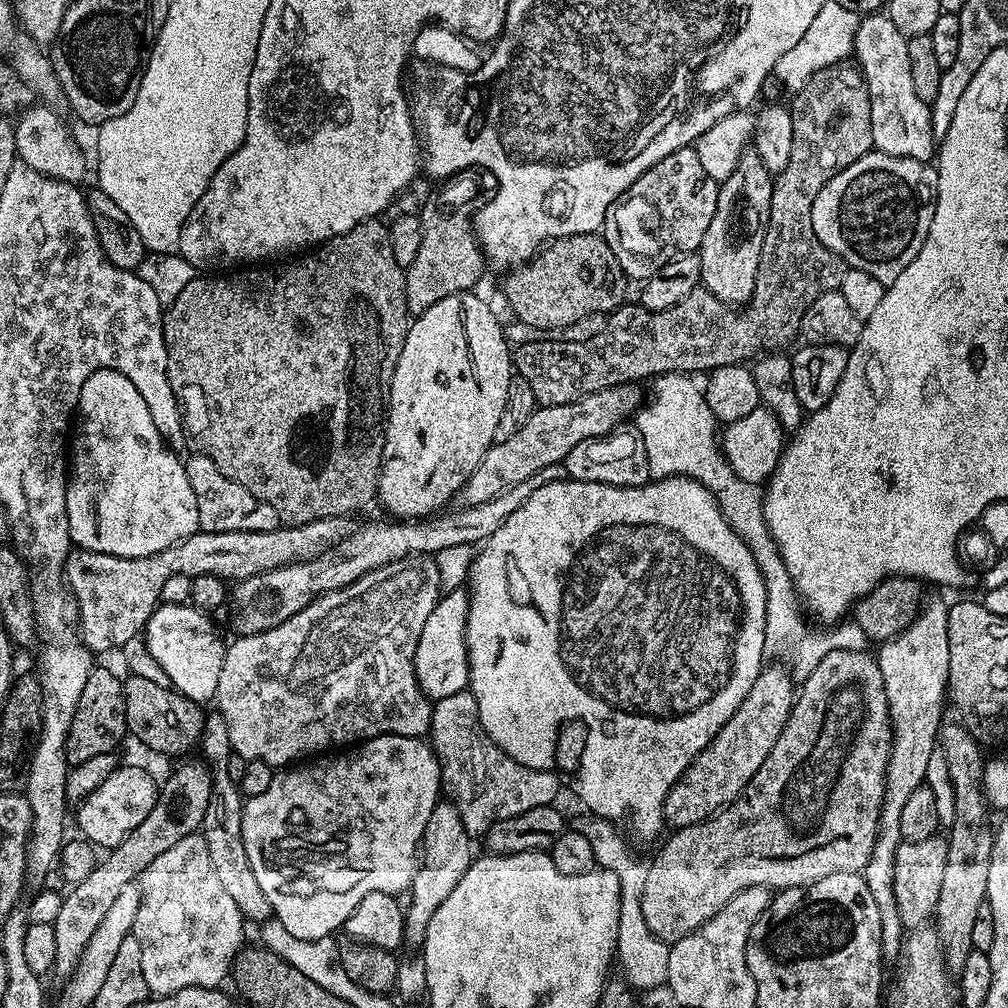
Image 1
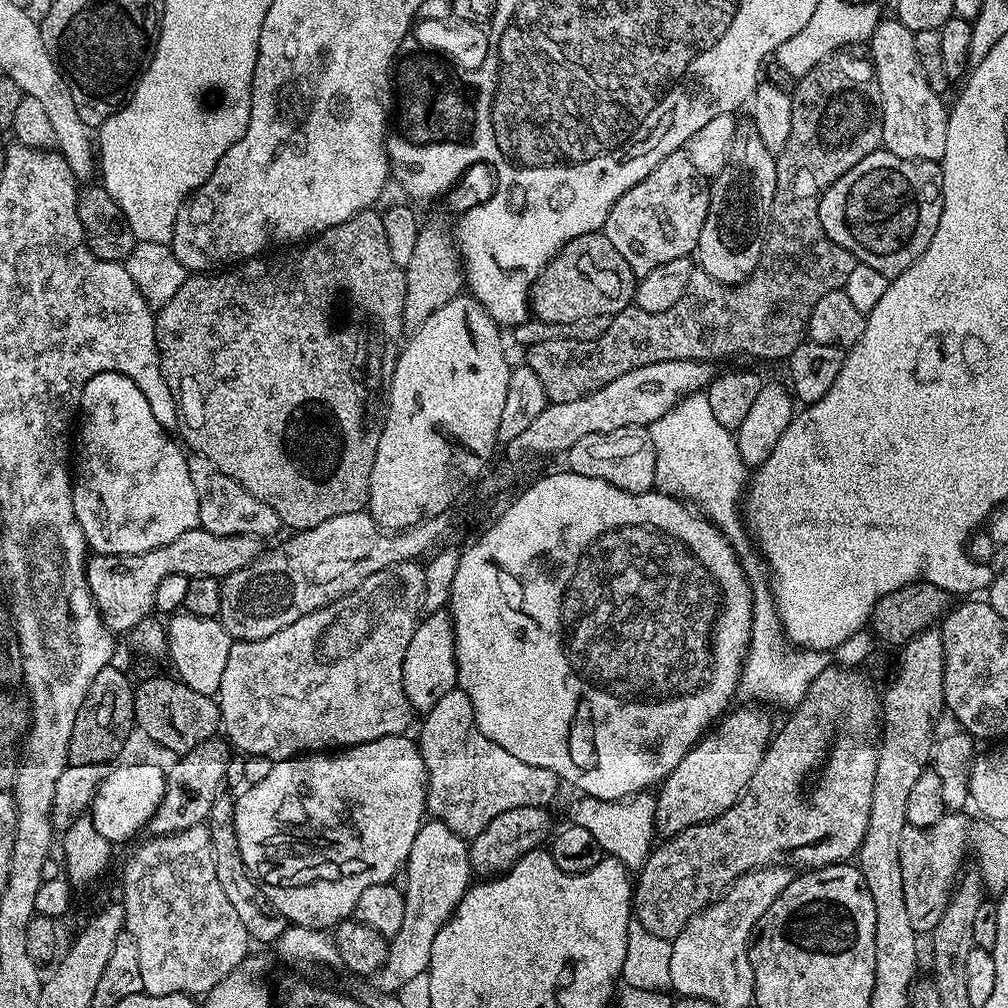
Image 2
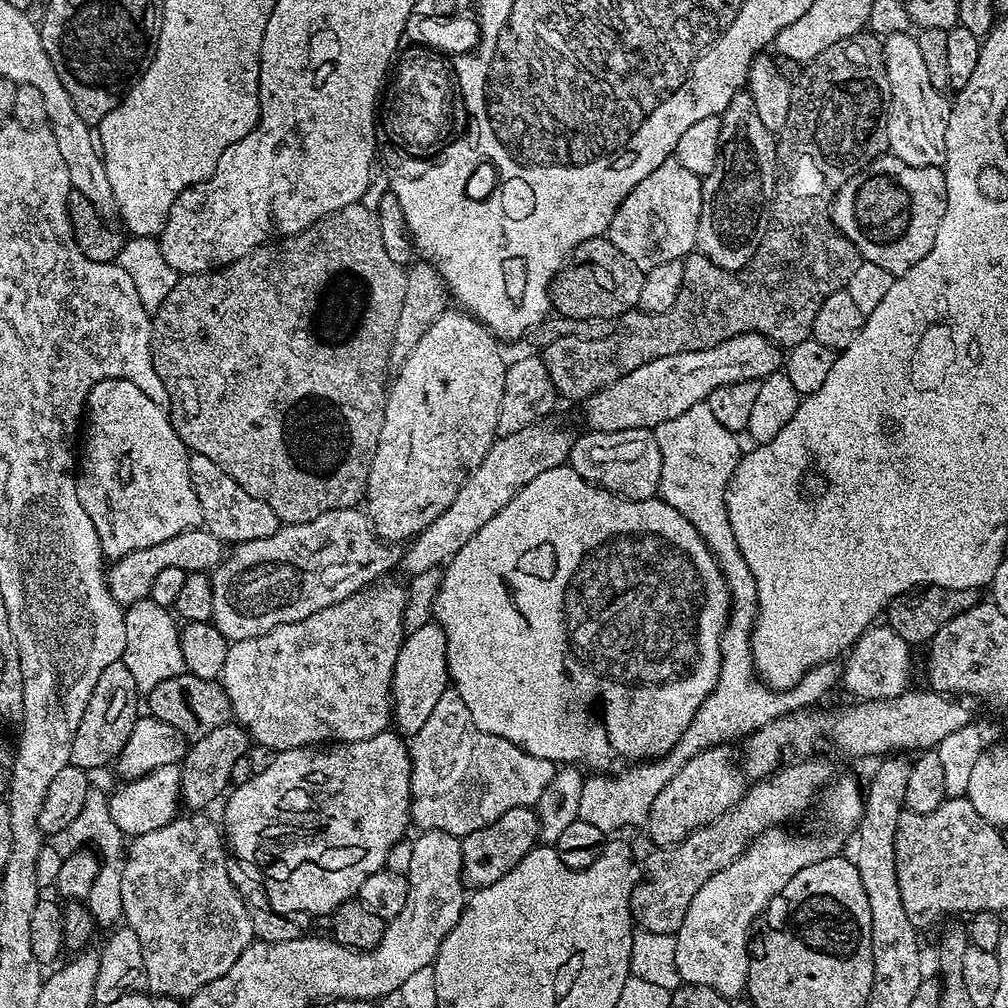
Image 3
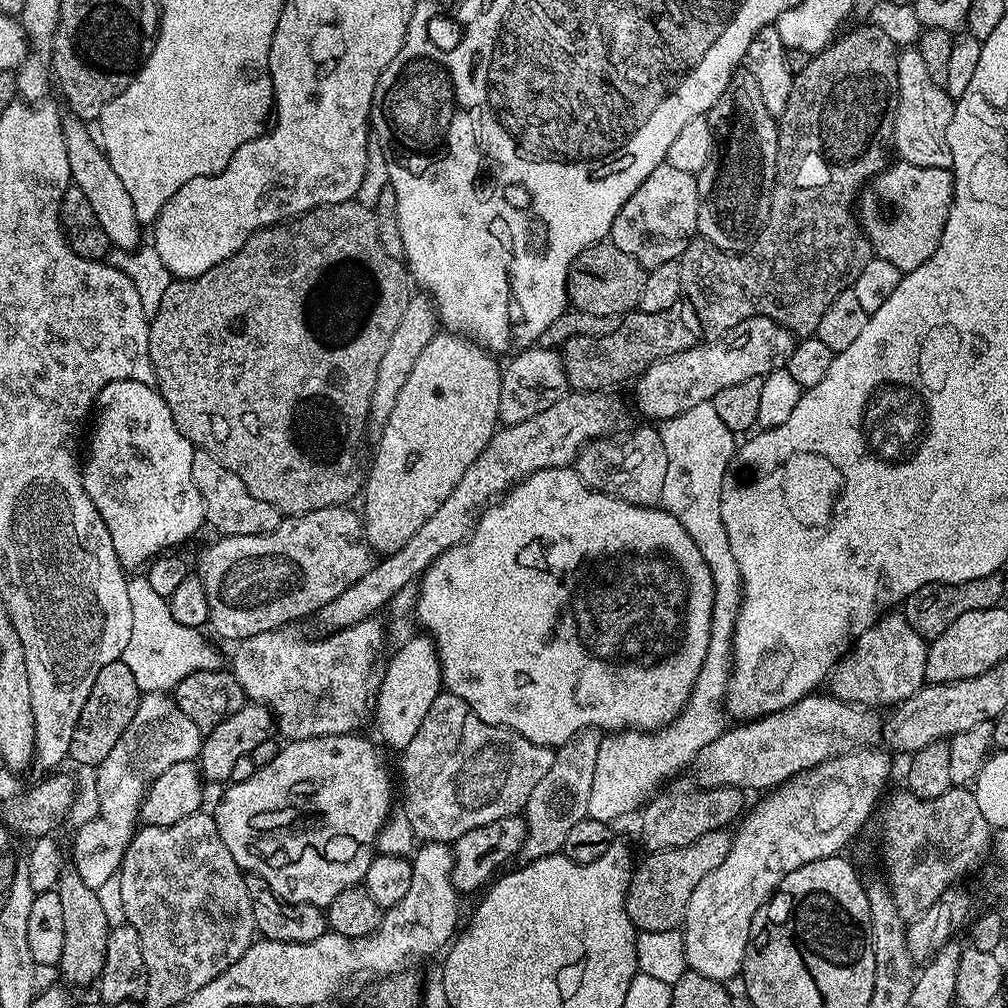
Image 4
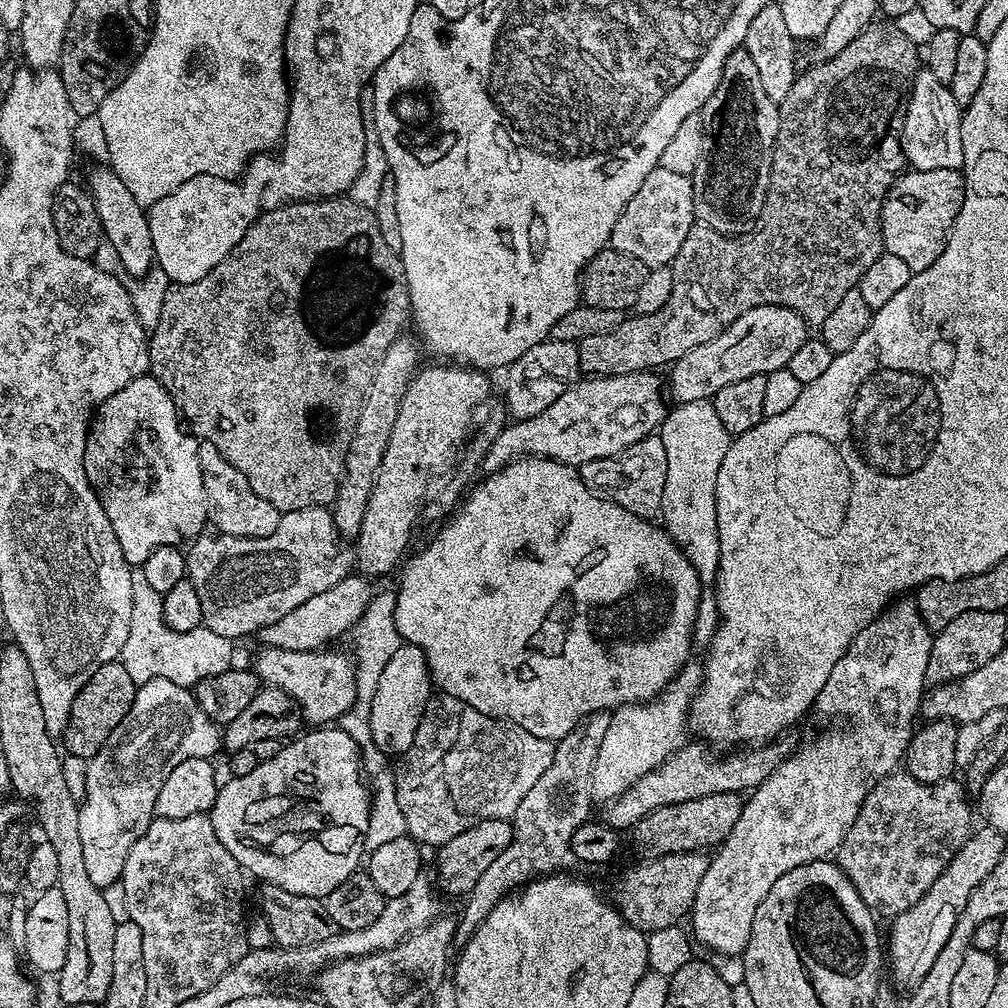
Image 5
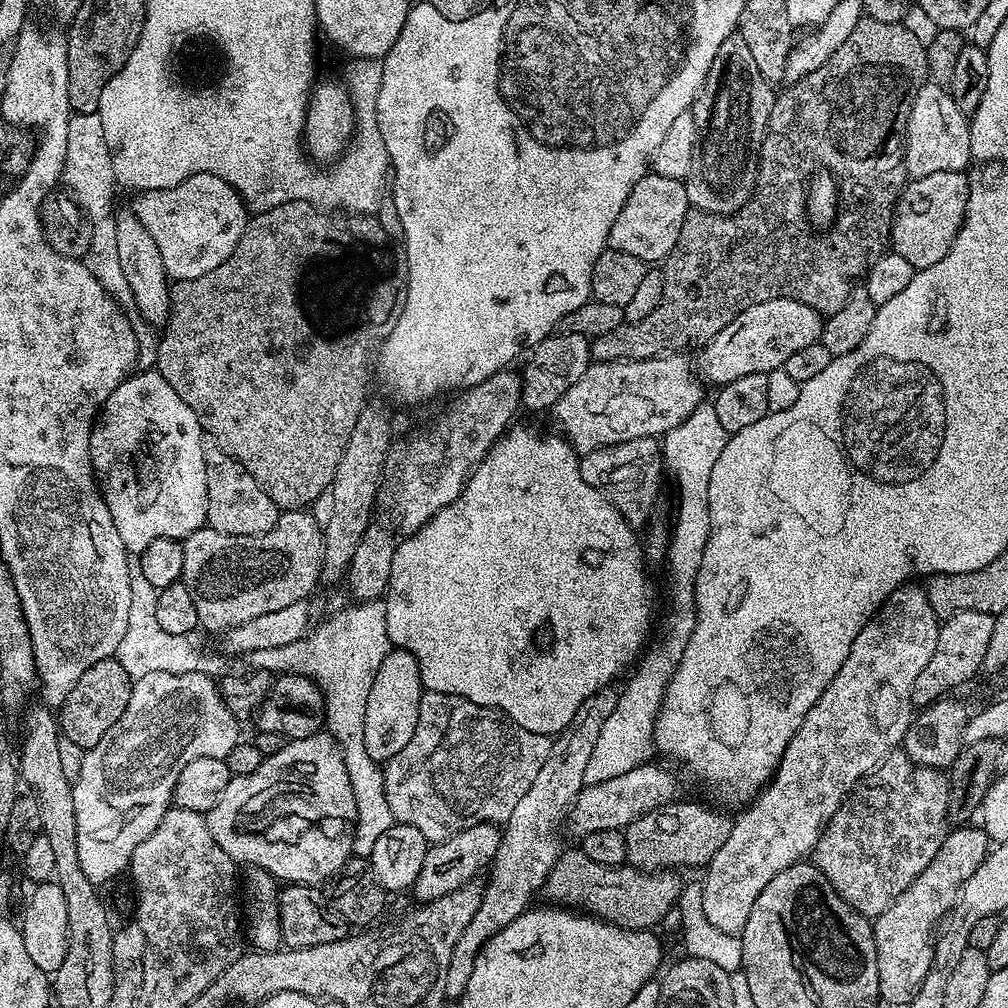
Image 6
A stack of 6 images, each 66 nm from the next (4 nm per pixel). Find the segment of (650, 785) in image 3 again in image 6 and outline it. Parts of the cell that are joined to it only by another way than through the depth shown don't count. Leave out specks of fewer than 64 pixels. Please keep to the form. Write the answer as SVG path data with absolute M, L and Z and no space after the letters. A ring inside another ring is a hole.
M702 402L674 430L662 438L662 455L667 471L676 479L676 521L671 521L671 540L666 565L672 571L670 604L688 604L688 592L696 595L696 572L702 566L702 556L710 534L710 474L722 446L726 446L730 433L722 430L722 422L711 403ZM648 660L648 664L640 662L631 676L632 681L625 686L624 692L622 688L617 695L614 714L602 722L602 734L598 734L598 743L586 766L585 785L610 782L610 778L618 778L620 774L626 774L626 770L634 770L651 757L648 755L653 755L656 716L660 713L664 691L668 689L664 680L664 664L660 664L660 660Z

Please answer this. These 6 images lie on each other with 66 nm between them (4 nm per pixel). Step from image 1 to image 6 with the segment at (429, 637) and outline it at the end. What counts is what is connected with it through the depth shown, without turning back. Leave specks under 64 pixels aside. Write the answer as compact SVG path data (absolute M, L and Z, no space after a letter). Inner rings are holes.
M393 647L383 659L370 689L370 698L367 699L365 742L370 758L386 762L394 758L394 754L398 754L398 750L402 750L402 746L406 746L410 738L414 738L420 700L425 691L414 654L410 654L405 648Z

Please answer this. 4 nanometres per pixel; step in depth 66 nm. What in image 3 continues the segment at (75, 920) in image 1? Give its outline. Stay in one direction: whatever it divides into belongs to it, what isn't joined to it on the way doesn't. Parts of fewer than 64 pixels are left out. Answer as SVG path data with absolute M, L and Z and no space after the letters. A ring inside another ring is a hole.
M235 722L218 726L218 730L210 730L202 738L191 741L180 764L180 799L183 807L188 810L204 810L207 804L223 797L229 791L232 779L230 770L234 770L234 762L248 755L250 737L247 728Z

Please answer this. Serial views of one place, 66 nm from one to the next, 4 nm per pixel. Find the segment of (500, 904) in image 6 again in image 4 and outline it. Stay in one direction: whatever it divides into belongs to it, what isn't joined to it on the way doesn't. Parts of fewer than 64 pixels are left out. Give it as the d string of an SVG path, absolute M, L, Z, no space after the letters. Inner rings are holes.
M585 730L555 749L554 766L550 766L550 771L542 777L542 782L534 786L534 791L522 810L528 827L522 853L525 861L557 855L563 849L573 826L586 819L590 806L590 786L594 786L594 766L598 762L601 739L599 731Z

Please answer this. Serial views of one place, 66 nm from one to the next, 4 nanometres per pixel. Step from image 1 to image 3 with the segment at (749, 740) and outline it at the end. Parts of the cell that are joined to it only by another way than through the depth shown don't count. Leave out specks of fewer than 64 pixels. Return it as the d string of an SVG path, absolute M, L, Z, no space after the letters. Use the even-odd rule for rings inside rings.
M727 743L716 744L694 754L694 758L690 758L690 762L686 762L686 766L662 786L658 798L654 798L650 806L646 821L653 845L680 844L694 830L714 822L742 799L746 791L744 769L738 763L738 756L728 748L731 747Z

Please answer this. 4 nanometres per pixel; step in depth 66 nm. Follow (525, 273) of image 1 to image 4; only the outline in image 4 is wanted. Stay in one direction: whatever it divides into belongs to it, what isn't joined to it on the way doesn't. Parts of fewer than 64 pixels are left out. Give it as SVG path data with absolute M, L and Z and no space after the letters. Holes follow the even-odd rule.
M611 242L592 244L572 264L568 272L568 303L577 312L614 314L623 317L639 305L647 271L630 254L618 250Z

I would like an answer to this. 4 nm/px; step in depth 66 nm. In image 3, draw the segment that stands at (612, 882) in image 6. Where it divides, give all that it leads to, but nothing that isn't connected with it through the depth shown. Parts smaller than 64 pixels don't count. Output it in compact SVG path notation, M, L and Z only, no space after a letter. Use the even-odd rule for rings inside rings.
M800 758L795 762L785 763L767 776L765 780L757 780L745 791L744 796L734 807L721 814L714 822L704 828L694 830L680 844L669 844L657 847L656 852L648 856L646 875L640 879L632 891L632 918L637 929L652 932L656 936L671 936L682 926L682 918L686 918L686 910L690 910L690 902L694 902L694 894L702 890L708 878L714 878L718 870L726 870L735 860L752 845L753 840L759 838L773 826L787 825L787 820L800 816L808 807L813 807L824 785L831 784L834 779L832 764L828 758Z

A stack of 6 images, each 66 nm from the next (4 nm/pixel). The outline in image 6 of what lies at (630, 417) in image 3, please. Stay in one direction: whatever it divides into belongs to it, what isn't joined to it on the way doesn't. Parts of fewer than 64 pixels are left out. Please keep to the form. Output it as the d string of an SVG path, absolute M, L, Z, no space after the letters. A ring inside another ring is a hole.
M780 298L771 299L767 302L755 303L754 306L747 307L742 314L738 314L729 322L726 327L711 337L698 360L698 370L701 377L713 385L729 384L735 378L740 378L745 374L770 373L774 369L783 368L786 360L797 350L802 350L805 346L810 346L819 341L823 332L823 317L821 313L813 310L809 304L798 302L796 299Z

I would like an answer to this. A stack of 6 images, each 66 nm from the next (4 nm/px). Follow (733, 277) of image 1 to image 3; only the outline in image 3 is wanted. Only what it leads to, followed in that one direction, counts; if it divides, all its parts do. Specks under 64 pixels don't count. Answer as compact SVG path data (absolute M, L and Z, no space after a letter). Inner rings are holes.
M746 90L738 91L730 98L730 106L720 117L720 156L716 159L714 170L703 177L702 214L698 218L698 238L696 248L714 266L727 272L739 272L752 261L764 232L768 229L770 213L773 211L772 196L776 193L776 146L777 137L758 118L758 109L754 107L754 98Z

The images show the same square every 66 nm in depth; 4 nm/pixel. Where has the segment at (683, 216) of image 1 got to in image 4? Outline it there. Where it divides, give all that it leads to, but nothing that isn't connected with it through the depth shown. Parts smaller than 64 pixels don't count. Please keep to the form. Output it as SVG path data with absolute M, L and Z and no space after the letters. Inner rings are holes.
M659 164L634 194L626 198L626 206L618 210L610 233L610 242L618 250L630 254L645 270L662 266L662 262L679 260L697 235L698 182L696 176L686 170L677 170L669 164Z

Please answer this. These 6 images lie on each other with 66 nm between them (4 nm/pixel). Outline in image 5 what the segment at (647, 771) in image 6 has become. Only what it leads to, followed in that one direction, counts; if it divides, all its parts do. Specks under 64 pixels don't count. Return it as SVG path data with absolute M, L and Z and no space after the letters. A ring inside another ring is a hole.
M769 742L763 746L748 746L743 750L729 751L732 752L729 756L716 757L712 753L715 751L707 743L699 743L685 743L683 748L679 748L675 754L667 756L658 767L650 770L650 774L638 778L638 782L634 782L634 786L627 788L618 798L607 801L603 805L603 823L617 830L631 830L642 818L646 818L646 814L662 806L674 806L678 802L727 792L747 793L766 782L766 778L770 778L770 774L790 752L790 748L780 744L784 742Z

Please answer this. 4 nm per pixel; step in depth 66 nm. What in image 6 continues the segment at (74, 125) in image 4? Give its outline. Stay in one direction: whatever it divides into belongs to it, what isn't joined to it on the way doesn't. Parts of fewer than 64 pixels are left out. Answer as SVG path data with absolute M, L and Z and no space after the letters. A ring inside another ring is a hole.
M125 210L116 217L114 239L118 245L118 259L120 259L122 271L126 273L126 282L130 282L130 290L134 290L134 302L141 321L148 326L167 324L168 315L172 313L170 277L166 266L162 266L162 254L158 254L154 234L150 234L150 230L146 230L146 226L138 222L135 214Z

